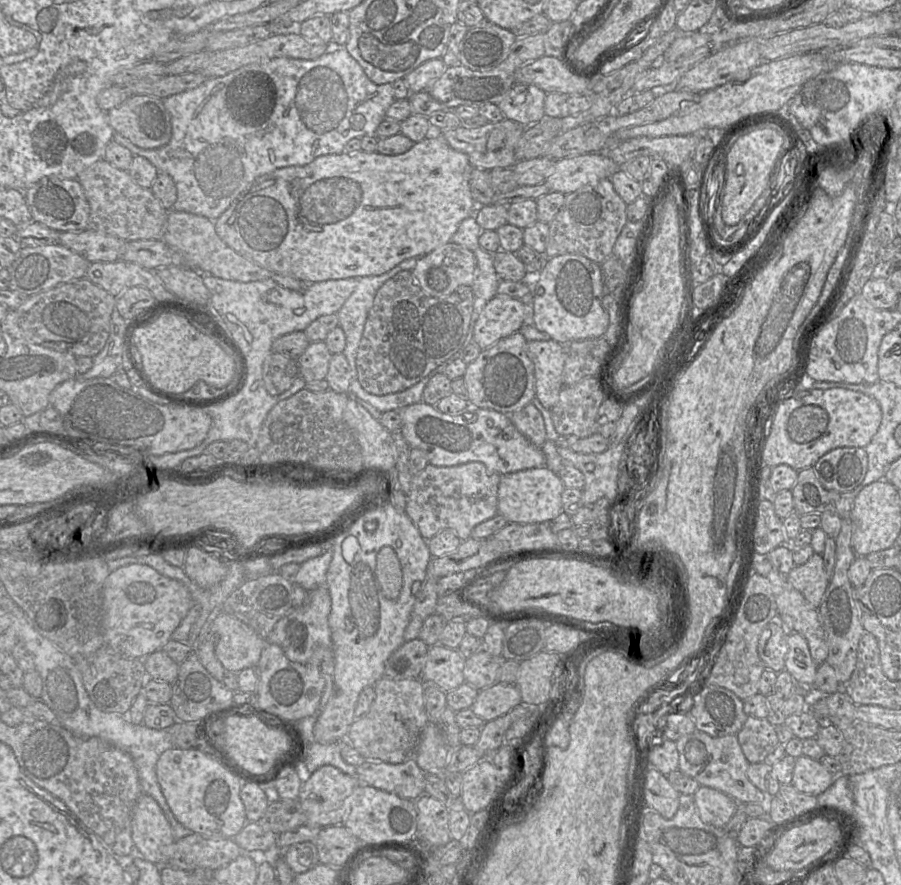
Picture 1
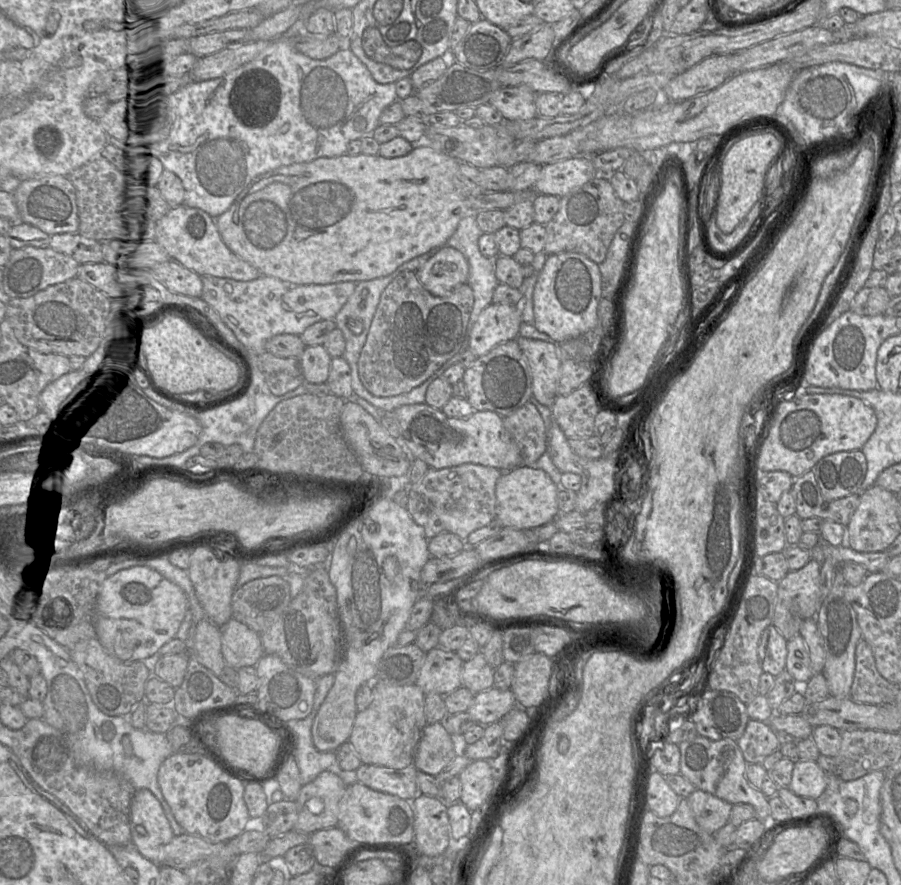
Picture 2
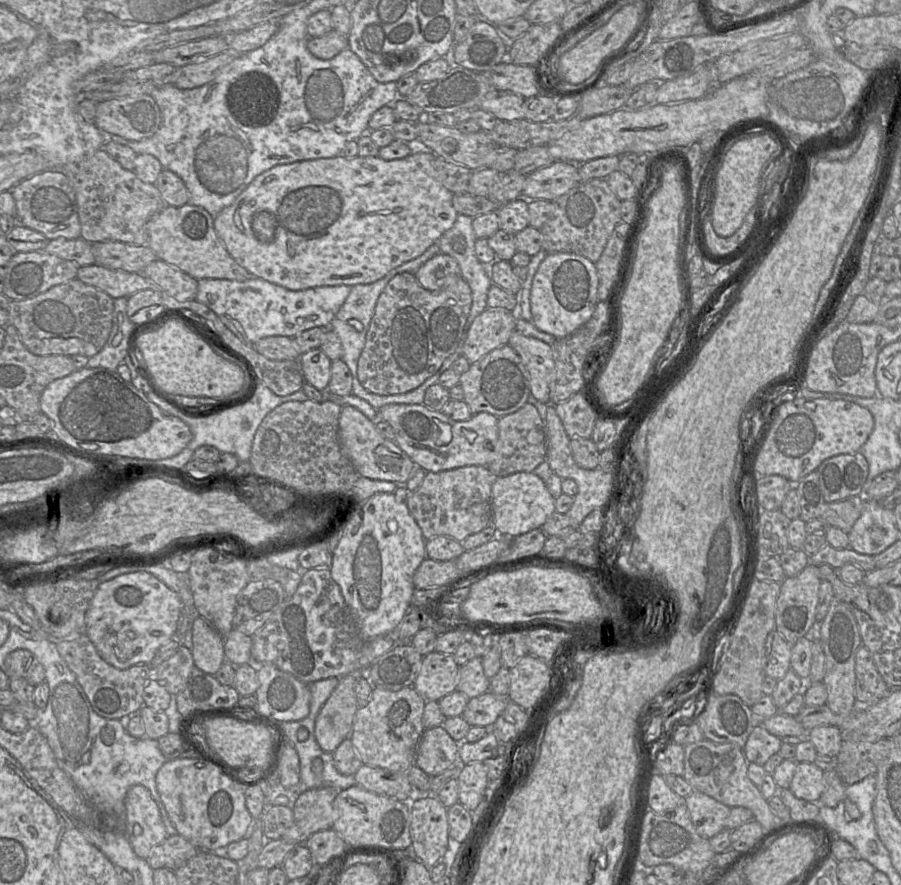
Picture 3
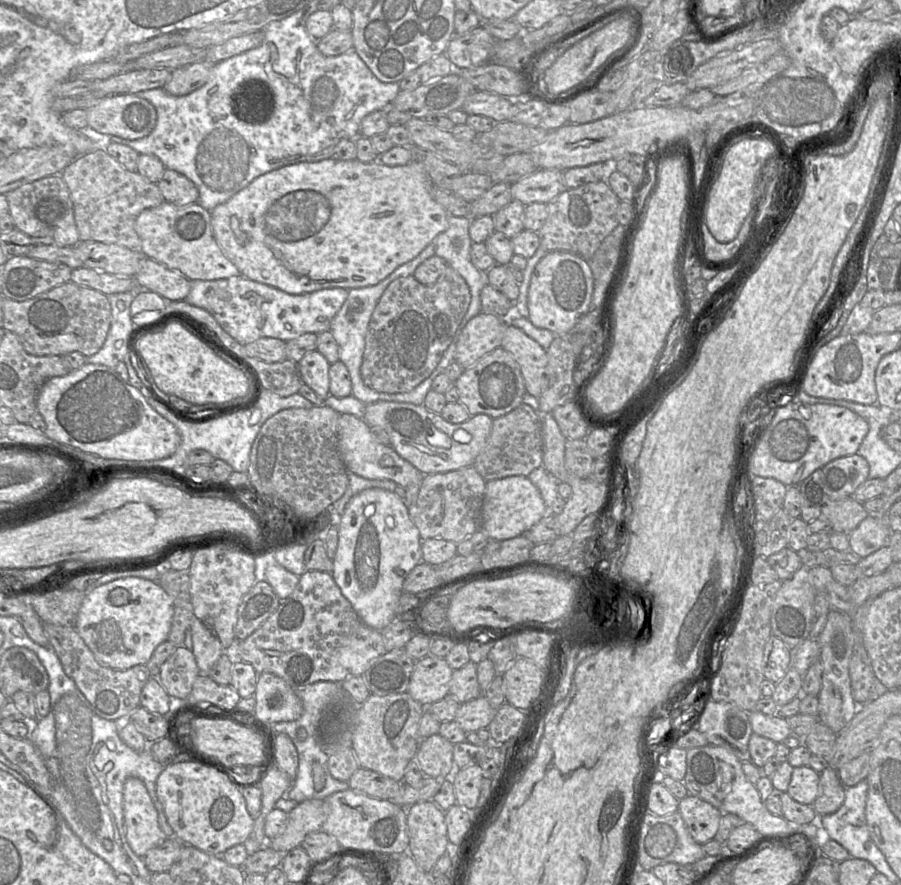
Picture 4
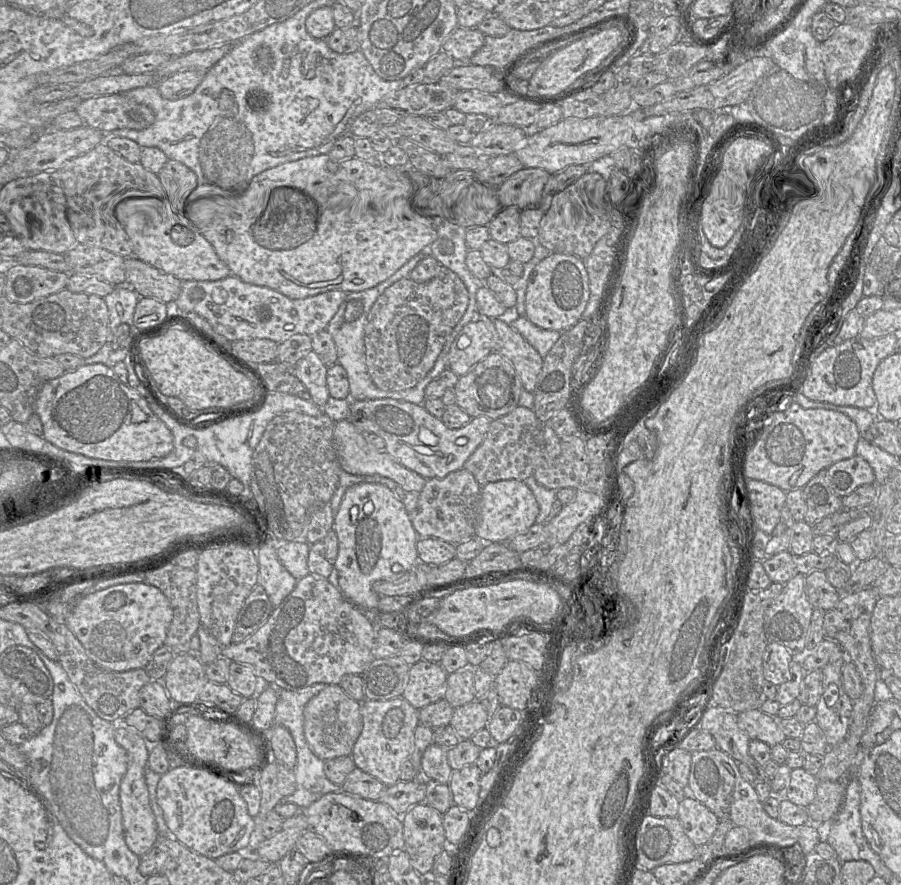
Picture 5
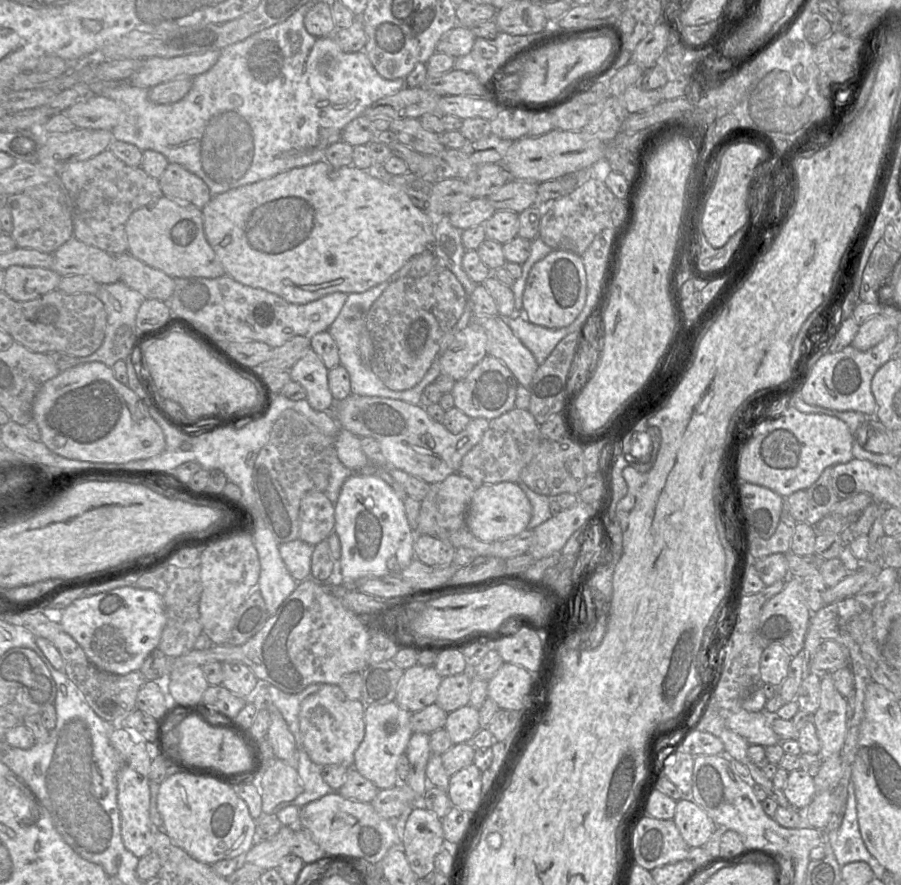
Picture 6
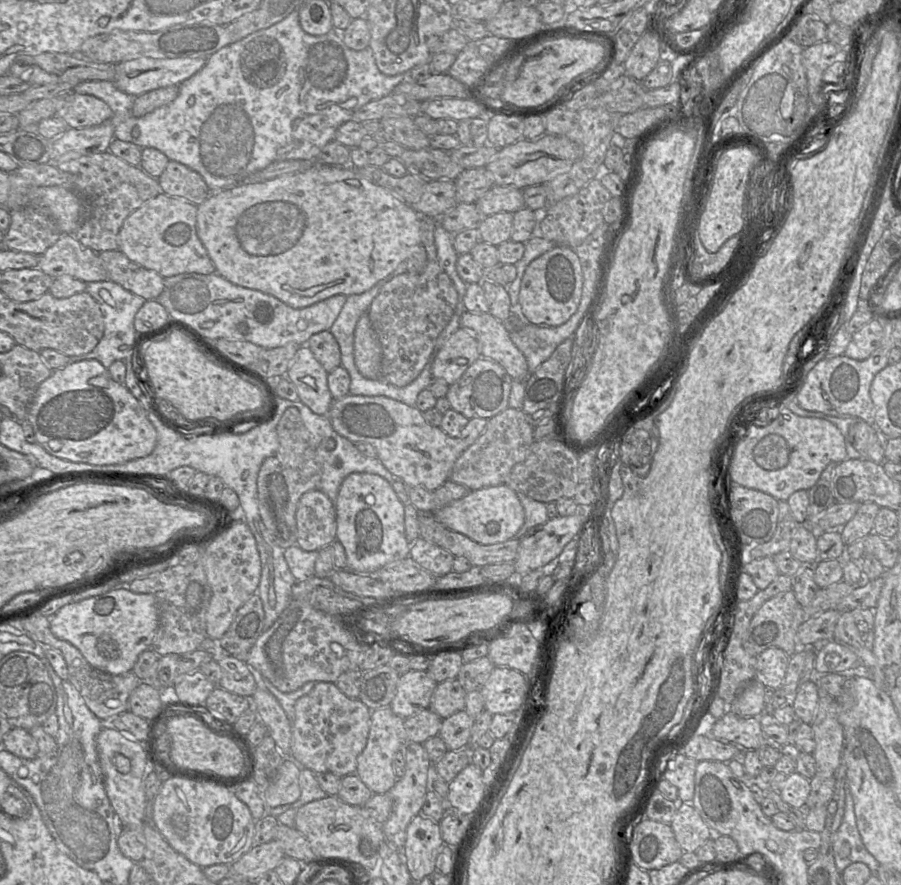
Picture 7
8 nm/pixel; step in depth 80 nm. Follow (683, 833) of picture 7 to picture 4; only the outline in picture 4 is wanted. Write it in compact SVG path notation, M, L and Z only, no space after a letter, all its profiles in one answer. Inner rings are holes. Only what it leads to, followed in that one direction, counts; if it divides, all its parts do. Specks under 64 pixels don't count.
M692 795L679 800L678 812L688 833L700 845L714 839L723 815L712 804Z

